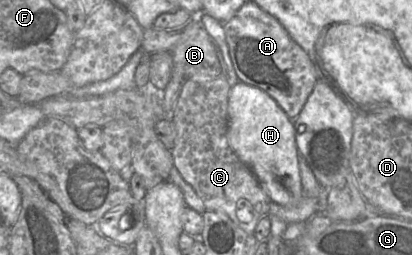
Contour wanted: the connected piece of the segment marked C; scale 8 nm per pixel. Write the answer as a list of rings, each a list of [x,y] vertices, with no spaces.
[[[222,77],[186,79],[172,114],[176,138],[171,153],[174,167],[194,189],[206,210],[223,212],[239,228],[253,234],[258,221],[269,215],[272,201],[228,144],[230,89],[227,79]]]

